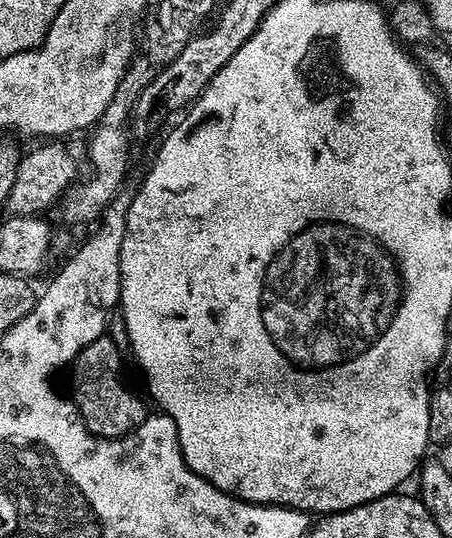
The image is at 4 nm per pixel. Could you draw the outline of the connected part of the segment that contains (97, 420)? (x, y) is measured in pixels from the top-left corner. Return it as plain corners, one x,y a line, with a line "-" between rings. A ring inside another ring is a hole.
103,334
100,338
94,339
86,344
84,350
77,353
71,366
72,372
72,393
71,399
78,408
85,426
94,436
104,437
106,439
121,439
131,430
136,429
146,420
148,409
141,398
136,396
122,381
122,356
117,344
109,337

